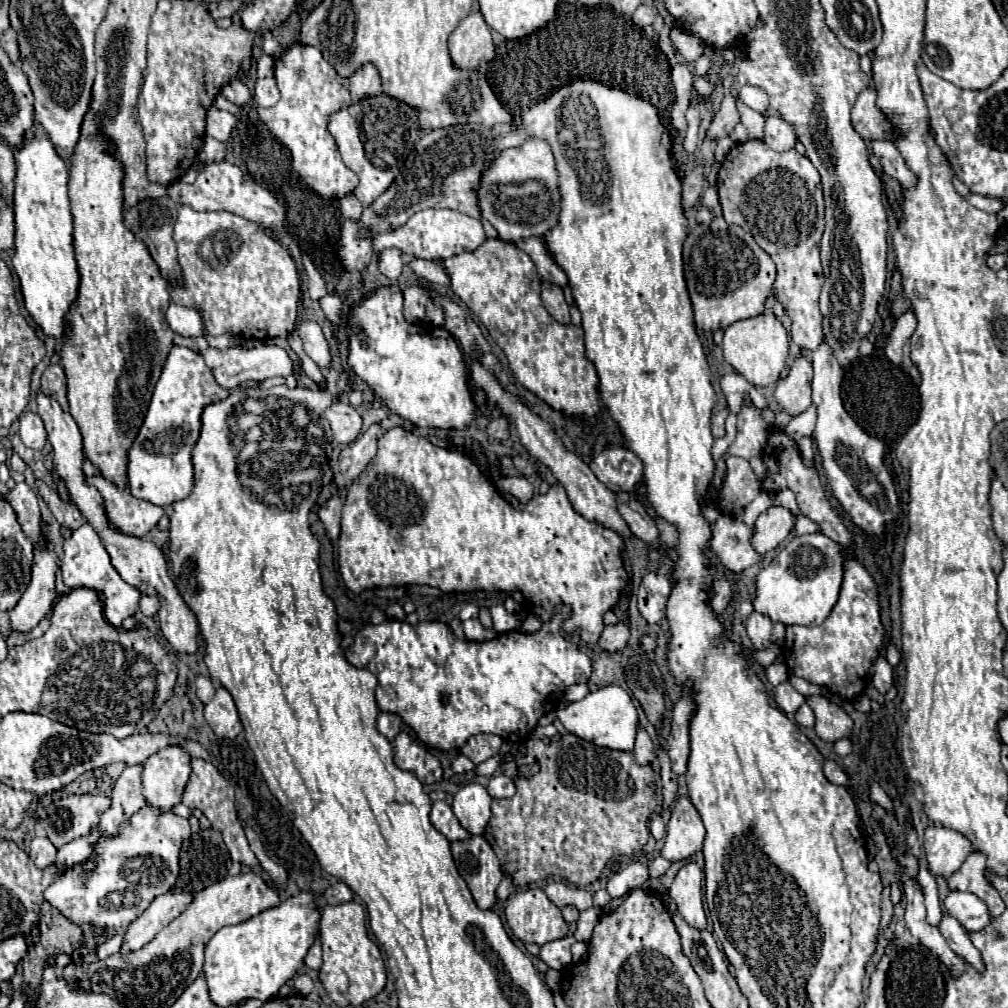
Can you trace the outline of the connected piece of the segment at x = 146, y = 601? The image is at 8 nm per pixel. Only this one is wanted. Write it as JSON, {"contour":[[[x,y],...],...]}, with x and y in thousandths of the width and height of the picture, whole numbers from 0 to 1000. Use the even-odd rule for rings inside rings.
{"contour":[[[147,590],[139,592],[139,606],[141,606],[145,612],[155,612],[157,604],[159,604],[159,598],[155,596],[155,592],[147,592]]]}

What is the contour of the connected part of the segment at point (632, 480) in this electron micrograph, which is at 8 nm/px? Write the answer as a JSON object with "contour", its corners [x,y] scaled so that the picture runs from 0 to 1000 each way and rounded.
{"contour":[[[603,441],[585,459],[585,465],[593,477],[597,477],[603,485],[615,489],[627,487],[633,481],[639,463],[625,445],[619,445],[615,441]]]}

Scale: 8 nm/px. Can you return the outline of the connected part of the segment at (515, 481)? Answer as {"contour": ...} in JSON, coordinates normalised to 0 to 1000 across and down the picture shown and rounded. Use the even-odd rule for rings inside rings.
{"contour":[[[500,473],[500,475],[496,475],[496,483],[502,489],[514,493],[518,499],[524,499],[528,495],[528,491],[530,491],[528,481],[520,473]]]}

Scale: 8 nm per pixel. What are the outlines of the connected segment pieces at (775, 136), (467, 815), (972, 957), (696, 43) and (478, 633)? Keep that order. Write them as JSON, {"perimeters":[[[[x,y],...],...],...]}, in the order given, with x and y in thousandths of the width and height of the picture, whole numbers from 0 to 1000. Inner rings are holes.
{"perimeters":[[[[774,114],[760,116],[758,122],[758,136],[756,140],[768,150],[782,150],[790,142],[790,134],[786,124],[782,124]]],[[[464,777],[460,779],[448,795],[448,805],[456,818],[466,826],[466,828],[478,828],[484,813],[486,813],[486,797],[488,791],[484,785],[474,779],[474,777]]],[[[935,908],[935,912],[933,912],[933,920],[931,920],[931,922],[933,922],[935,930],[938,932],[940,939],[942,939],[946,945],[954,947],[954,949],[956,949],[960,955],[964,955],[970,963],[976,961],[972,943],[960,934],[960,930],[958,930],[958,922],[956,922],[944,908]]],[[[667,27],[665,39],[667,39],[673,55],[681,63],[688,63],[698,53],[698,43],[690,35],[687,35],[687,33],[683,33],[683,31],[675,29],[675,27]]],[[[464,614],[458,618],[460,622],[460,630],[464,636],[484,636],[492,632],[490,624],[482,624],[474,614]]]]}

